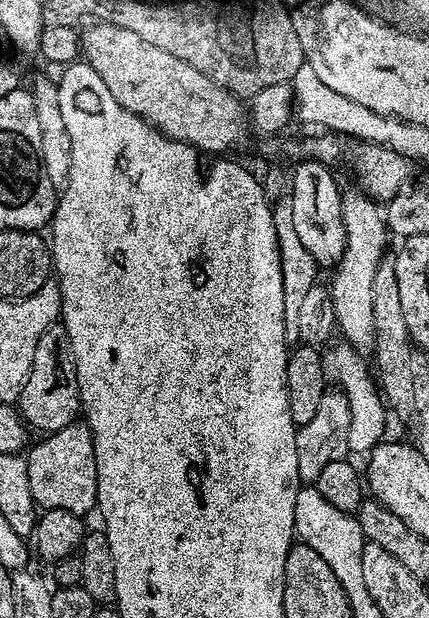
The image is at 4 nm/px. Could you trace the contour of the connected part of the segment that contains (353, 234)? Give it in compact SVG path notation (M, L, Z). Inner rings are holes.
M359 189L343 195L342 220L346 242L344 255L334 267L336 274L330 281L332 307L339 333L344 333L343 341L348 343L361 356L373 353L375 344L374 315L373 315L373 281L379 264L386 257L384 249L388 246L390 231L386 225L385 215L381 207L373 199ZM380 209L380 210L379 210Z

